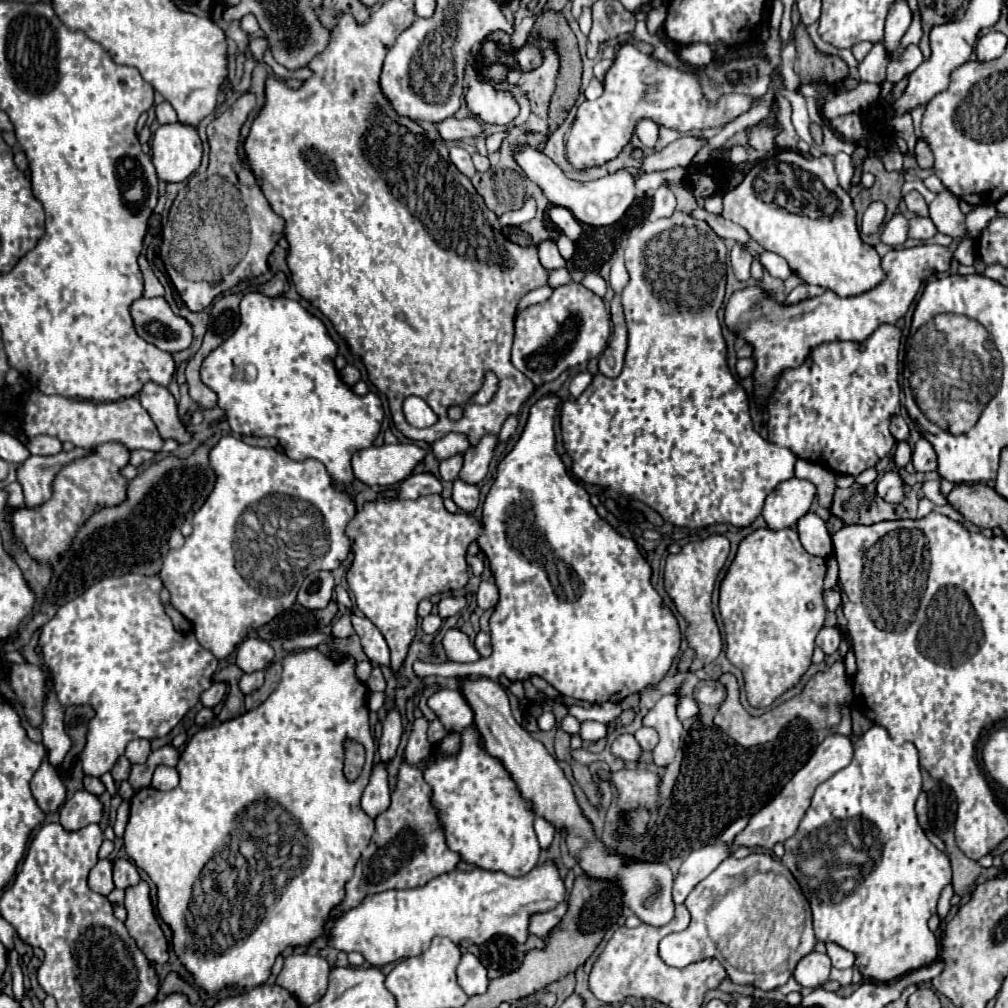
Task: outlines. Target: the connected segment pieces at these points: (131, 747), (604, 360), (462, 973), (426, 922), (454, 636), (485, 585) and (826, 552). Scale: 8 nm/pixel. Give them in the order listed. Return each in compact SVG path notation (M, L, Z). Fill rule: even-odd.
M135 739L125 749L125 757L131 763L143 763L143 761L147 761L149 753L151 753L151 747L149 747L149 741L147 739Z
M609 347L599 357L599 371L607 377L617 377L623 369L625 347Z
M465 953L457 967L457 981L467 995L481 995L487 991L489 985L487 969L481 965L481 961L475 955Z
M551 861L535 867L525 877L509 877L487 869L473 869L469 873L455 869L439 875L425 887L367 895L357 907L333 919L327 945L343 953L357 951L371 967L385 967L403 957L423 953L433 937L449 937L459 947L481 945L493 935L509 935L523 943L529 935L529 917L555 909L563 899L565 885Z
M449 629L445 633L443 647L445 647L445 653L447 653L449 661L471 663L471 661L479 659L479 653L475 651L475 647L467 639L467 635L463 631L459 631L459 629Z
M481 581L479 591L477 591L477 603L481 609L493 609L499 601L499 591L497 585L491 581Z
M807 513L807 515L803 515L799 519L797 533L801 537L803 547L811 555L817 555L817 557L823 557L823 559L827 559L831 555L833 545L831 545L831 537L829 537L827 525L815 513Z

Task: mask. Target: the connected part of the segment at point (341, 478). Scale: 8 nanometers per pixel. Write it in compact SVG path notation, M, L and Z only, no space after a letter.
M253 291L243 295L239 317L241 323L235 333L211 351L201 365L201 381L217 393L217 407L225 411L231 431L237 435L275 437L289 459L317 459L325 465L335 487L349 487L355 481L351 473L353 453L371 447L381 429L385 413L379 395L355 395L339 377L335 369L335 357L339 351L337 343L329 337L325 323L311 315L299 301L283 295L267 297Z

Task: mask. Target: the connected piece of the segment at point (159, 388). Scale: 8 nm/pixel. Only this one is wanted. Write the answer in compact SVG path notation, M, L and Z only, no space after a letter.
M149 381L143 385L139 399L163 439L175 439L179 443L187 443L191 439L185 425L177 417L177 405L167 387Z

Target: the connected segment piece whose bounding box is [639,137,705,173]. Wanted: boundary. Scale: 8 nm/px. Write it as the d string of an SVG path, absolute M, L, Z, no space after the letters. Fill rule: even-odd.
M681 137L675 143L667 145L663 151L657 151L653 155L647 155L641 159L641 171L643 173L653 173L653 171L665 171L665 169L673 169L673 167L687 167L689 161L693 159L693 155L699 151L699 147L703 147L705 141L703 139L695 139L695 137Z

